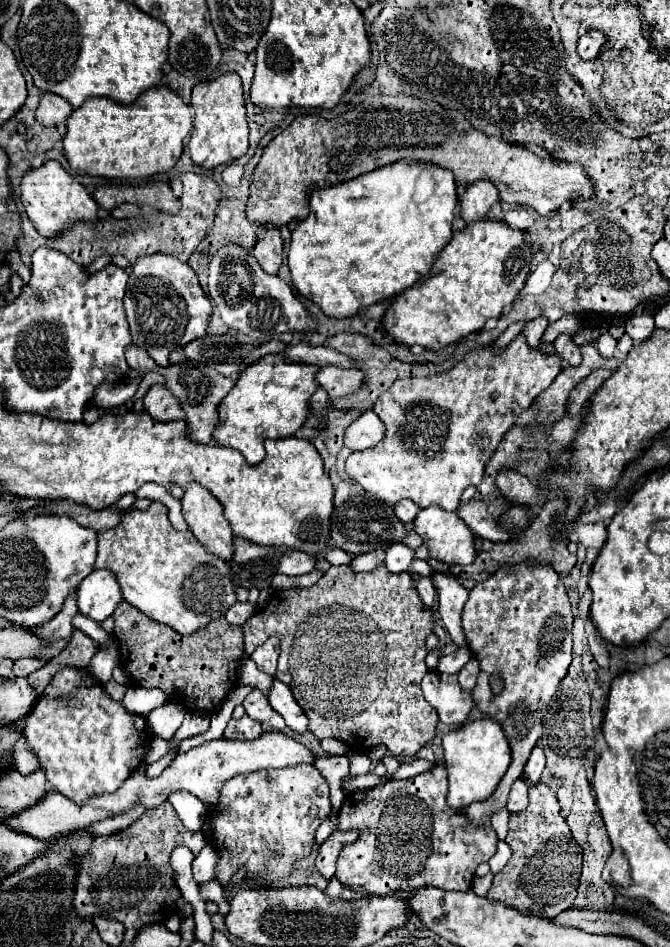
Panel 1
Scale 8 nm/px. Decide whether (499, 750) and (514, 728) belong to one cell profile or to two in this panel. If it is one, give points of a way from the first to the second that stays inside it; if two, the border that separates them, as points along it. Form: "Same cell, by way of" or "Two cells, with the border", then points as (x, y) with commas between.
Two cells, with the border (464, 811), (467, 806), (484, 802), (493, 796), (511, 763), (510, 746), (505, 738), (502, 726), (492, 718), (484, 717)

